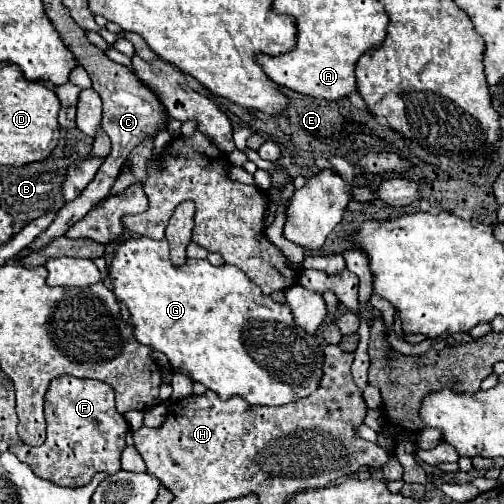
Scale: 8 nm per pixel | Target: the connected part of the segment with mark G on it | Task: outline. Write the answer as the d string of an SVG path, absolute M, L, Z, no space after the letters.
M129 237L117 243L117 249L113 253L113 261L109 263L109 275L107 275L109 283L111 283L111 291L115 293L117 301L127 305L129 313L131 313L131 323L133 323L133 335L139 343L149 345L155 351L161 351L169 357L173 371L179 373L189 373L193 381L203 383L207 389L215 391L221 399L227 399L231 395L243 395L251 405L285 405L291 403L291 399L301 399L311 395L311 391L315 391L317 383L319 383L319 375L321 375L321 365L323 365L323 351L319 347L319 339L307 335L303 329L295 327L293 317L291 317L291 309L287 305L279 305L275 303L271 297L263 297L263 293L259 291L259 287L255 287L247 275L237 269L235 265L221 265L221 267L213 267L207 259L187 259L185 265L175 267L169 261L169 253L167 253L167 241L153 241L147 237Z

